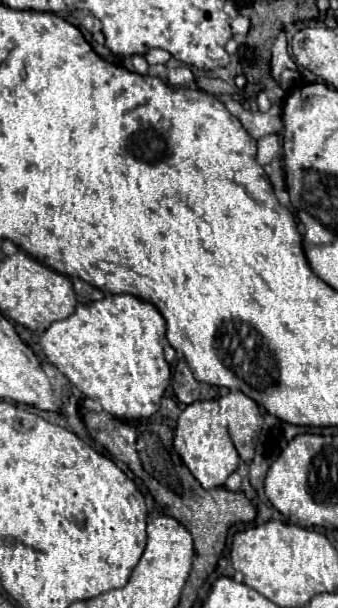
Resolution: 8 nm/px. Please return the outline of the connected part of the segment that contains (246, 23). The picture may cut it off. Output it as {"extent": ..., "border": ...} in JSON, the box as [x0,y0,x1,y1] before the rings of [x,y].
{"extent":[231,16,250,38],"border":[[[237,16],[231,20],[231,32],[235,38],[243,38],[249,32],[250,27],[250,20],[243,18],[243,16]]]}

